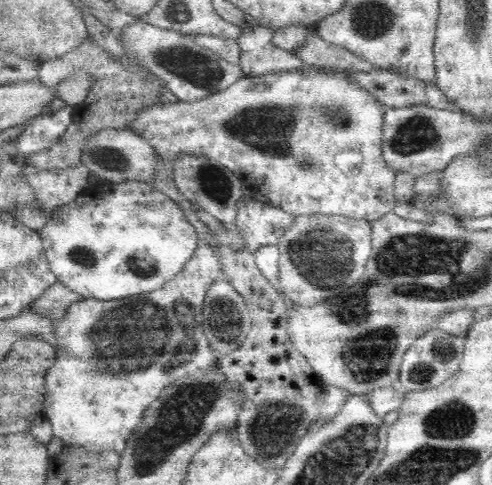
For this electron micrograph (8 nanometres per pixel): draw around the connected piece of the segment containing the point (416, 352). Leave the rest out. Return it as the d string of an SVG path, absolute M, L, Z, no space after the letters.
M431 329L415 340L403 357L398 384L405 391L420 391L438 387L459 370L463 356L465 337Z

